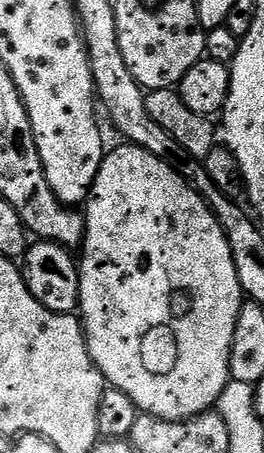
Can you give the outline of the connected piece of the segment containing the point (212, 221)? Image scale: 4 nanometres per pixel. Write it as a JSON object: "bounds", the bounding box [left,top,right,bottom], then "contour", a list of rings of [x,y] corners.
{"bounds":[78,145,246,421],"contour":[[[119,145],[105,154],[92,194],[83,208],[84,241],[78,251],[80,269],[80,306],[78,318],[86,328],[88,352],[98,369],[104,375],[104,382],[109,387],[122,389],[137,409],[146,415],[153,415],[166,421],[182,421],[212,411],[217,406],[219,397],[226,389],[230,376],[230,345],[234,341],[234,329],[238,325],[238,313],[246,301],[242,285],[238,281],[238,269],[234,269],[234,257],[226,241],[226,233],[216,215],[209,209],[203,197],[180,176],[173,167],[168,167],[158,157],[146,153],[141,147]]]}

